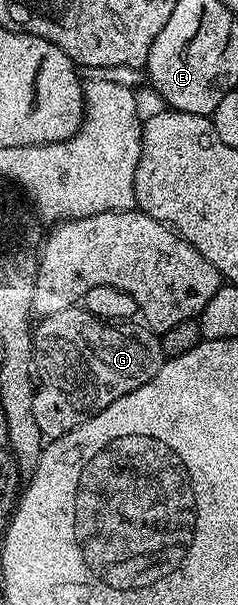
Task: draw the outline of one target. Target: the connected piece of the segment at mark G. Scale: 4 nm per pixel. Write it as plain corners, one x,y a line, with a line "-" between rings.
78,305
53,312
33,330
33,416
37,416
37,428
41,428
47,440
65,436
65,432
77,428
86,418
109,408
113,400
121,400
121,396
129,396
129,392
141,388
141,384
149,384
165,361
159,335
145,324
138,321
106,322
83,309
82,305

